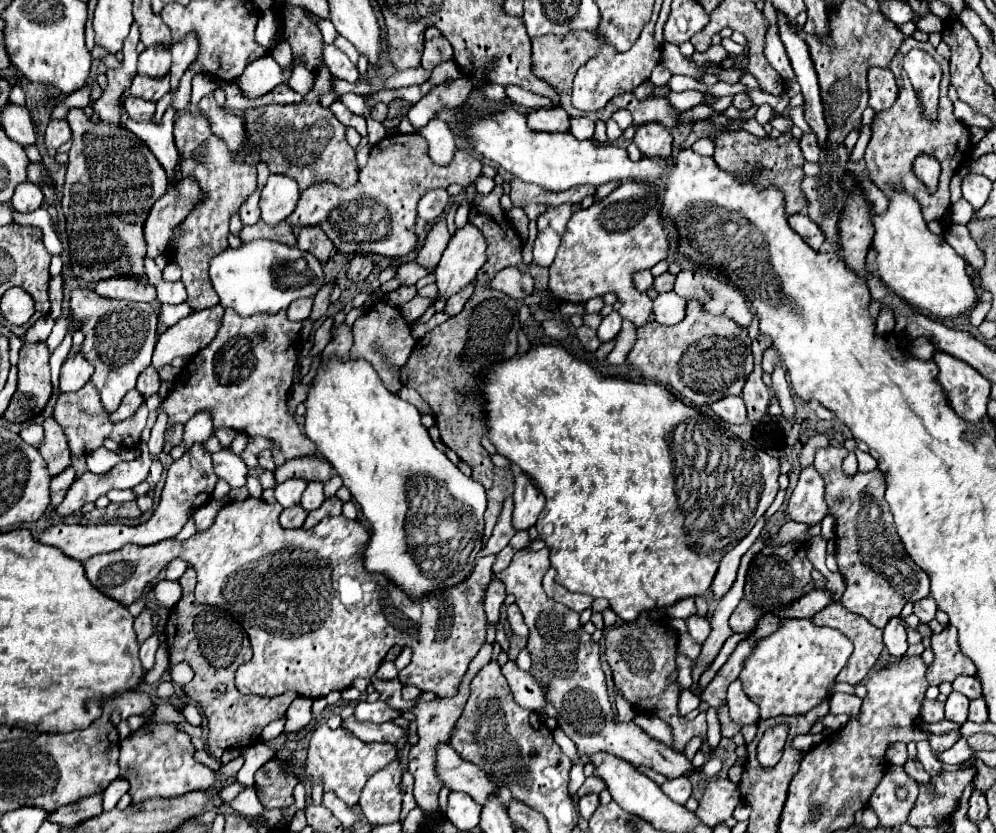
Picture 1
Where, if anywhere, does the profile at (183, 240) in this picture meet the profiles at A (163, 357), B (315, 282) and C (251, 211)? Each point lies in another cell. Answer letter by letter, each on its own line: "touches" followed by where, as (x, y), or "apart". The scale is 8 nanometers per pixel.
A: touches (208, 307)
B: touches (208, 274)
C: touches (246, 199)

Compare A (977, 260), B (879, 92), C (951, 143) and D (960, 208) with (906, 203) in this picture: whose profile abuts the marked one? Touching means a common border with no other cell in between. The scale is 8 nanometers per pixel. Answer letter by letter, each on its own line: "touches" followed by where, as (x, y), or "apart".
A: touches (953, 248)
B: apart
C: touches (915, 199)
D: apart

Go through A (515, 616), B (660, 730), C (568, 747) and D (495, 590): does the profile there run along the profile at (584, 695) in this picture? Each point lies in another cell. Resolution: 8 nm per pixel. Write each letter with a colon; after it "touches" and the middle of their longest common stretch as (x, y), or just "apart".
A: touches (523, 618)
B: touches (651, 736)
C: touches (573, 742)
D: touches (502, 582)

